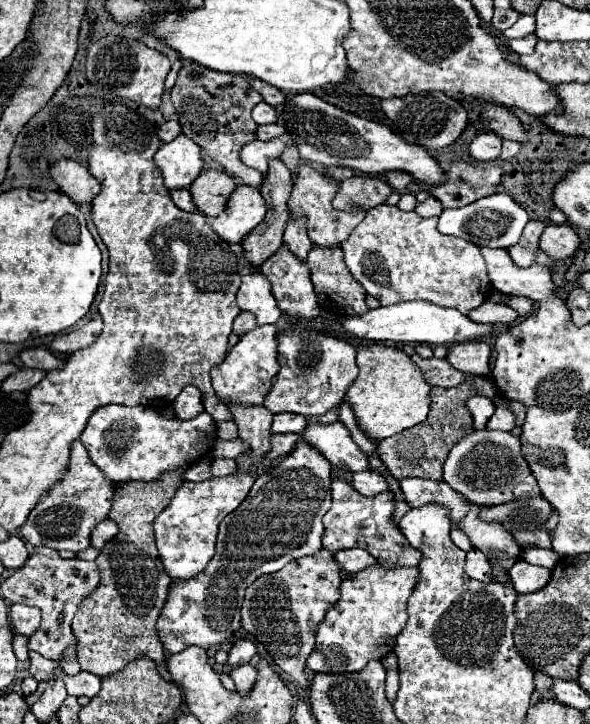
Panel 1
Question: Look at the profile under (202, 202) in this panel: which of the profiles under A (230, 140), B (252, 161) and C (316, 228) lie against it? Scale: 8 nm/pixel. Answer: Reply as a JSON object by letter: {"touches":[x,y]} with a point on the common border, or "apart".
{"A":{"touches":[229,174]},"B":"apart","C":"apart"}

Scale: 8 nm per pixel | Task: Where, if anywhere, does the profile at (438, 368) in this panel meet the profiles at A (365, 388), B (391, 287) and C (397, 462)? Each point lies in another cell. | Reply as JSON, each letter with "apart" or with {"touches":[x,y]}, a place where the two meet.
{"A":{"touches":[421,370]},"B":"apart","C":{"touches":[451,386]}}

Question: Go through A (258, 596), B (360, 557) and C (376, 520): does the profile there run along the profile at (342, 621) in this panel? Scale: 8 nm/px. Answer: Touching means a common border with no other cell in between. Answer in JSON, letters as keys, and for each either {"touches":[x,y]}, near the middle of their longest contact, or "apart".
{"A":{"touches":[323,619]},"B":{"touches":[362,570]},"C":{"touches":[395,567]}}

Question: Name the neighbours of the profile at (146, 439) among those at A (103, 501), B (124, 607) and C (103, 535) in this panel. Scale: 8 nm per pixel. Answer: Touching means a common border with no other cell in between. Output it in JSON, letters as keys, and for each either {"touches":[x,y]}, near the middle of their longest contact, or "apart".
{"A":{"touches":[94,463]},"B":{"touches":[152,480]},"C":"apart"}

